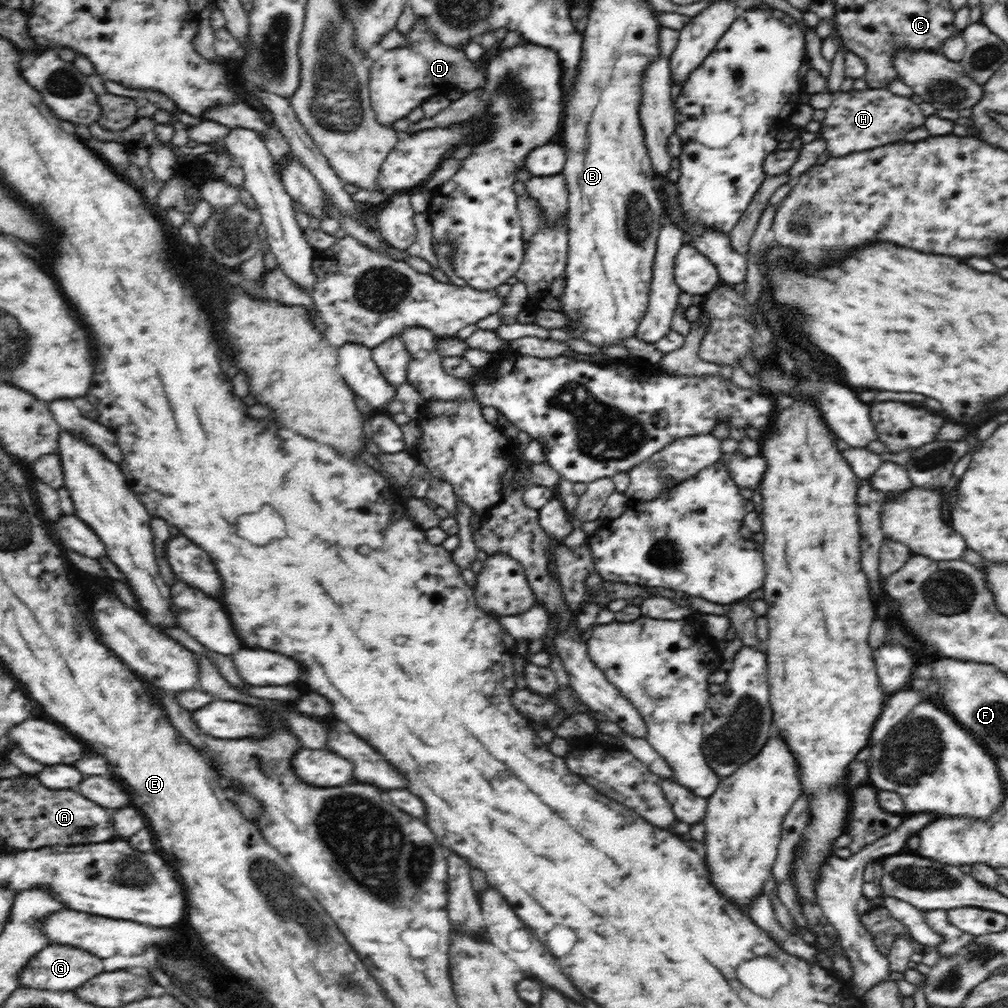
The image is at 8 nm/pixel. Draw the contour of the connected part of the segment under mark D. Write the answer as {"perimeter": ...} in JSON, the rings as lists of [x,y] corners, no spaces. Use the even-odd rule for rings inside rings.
{"perimeter":[[[418,17],[413,29],[404,36],[406,46],[392,48],[392,50],[379,51],[373,56],[373,62],[370,71],[369,97],[371,107],[375,112],[376,118],[380,124],[393,125],[397,120],[406,118],[414,108],[421,106],[428,99],[435,96],[446,96],[451,89],[460,89],[464,92],[474,91],[479,87],[486,85],[486,62],[488,56],[479,58],[477,61],[470,61],[464,53],[464,46],[446,46],[437,41],[433,32],[427,28],[427,23]]]}

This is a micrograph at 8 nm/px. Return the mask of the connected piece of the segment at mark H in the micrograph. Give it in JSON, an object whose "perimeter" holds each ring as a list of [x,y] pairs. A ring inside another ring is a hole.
{"perimeter":[[[887,88],[852,89],[833,95],[832,106],[826,108],[826,116],[821,121],[819,136],[826,141],[829,156],[840,158],[850,152],[862,152],[905,140],[908,132],[925,123],[925,118],[910,97],[894,95]]]}

